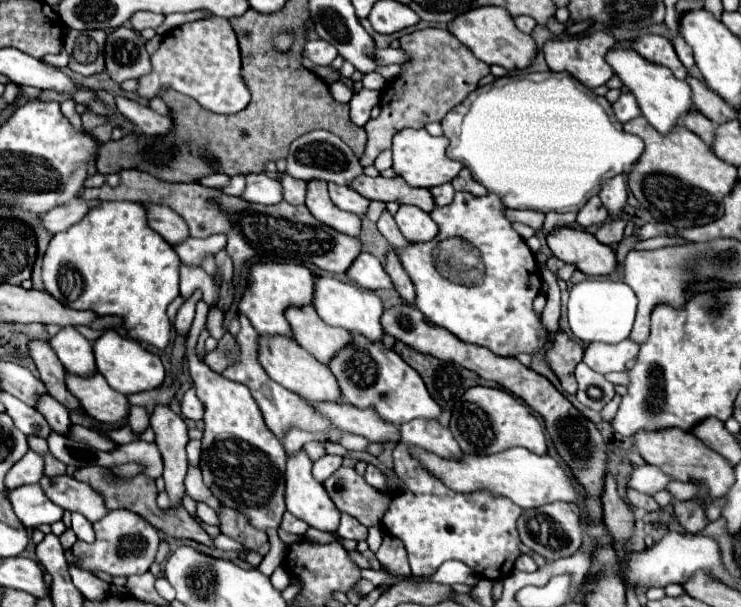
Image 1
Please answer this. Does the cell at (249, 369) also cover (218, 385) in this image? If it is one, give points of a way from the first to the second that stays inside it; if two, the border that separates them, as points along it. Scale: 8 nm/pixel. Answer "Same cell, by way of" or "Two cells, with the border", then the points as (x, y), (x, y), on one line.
Two cells, with the border (222, 373), (227, 379), (244, 384), (244, 386), (250, 389), (252, 398), (256, 400), (260, 407), (266, 426), (282, 441)

